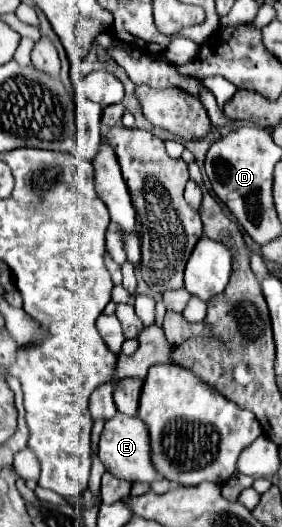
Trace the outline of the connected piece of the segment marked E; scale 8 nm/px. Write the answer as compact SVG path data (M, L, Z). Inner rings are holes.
M117 412L109 422L105 422L105 428L101 432L99 440L99 458L107 472L121 480L129 482L153 482L157 478L157 472L153 470L151 456L149 456L149 430L145 422L137 416L125 416Z

